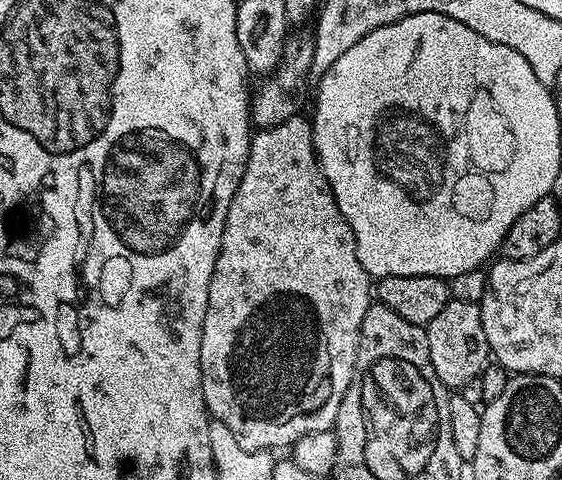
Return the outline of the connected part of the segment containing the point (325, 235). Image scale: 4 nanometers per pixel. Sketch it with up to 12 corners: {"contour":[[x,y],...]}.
{"contour":[[311,122],[257,130],[210,277],[209,416],[333,430],[373,280]]}

